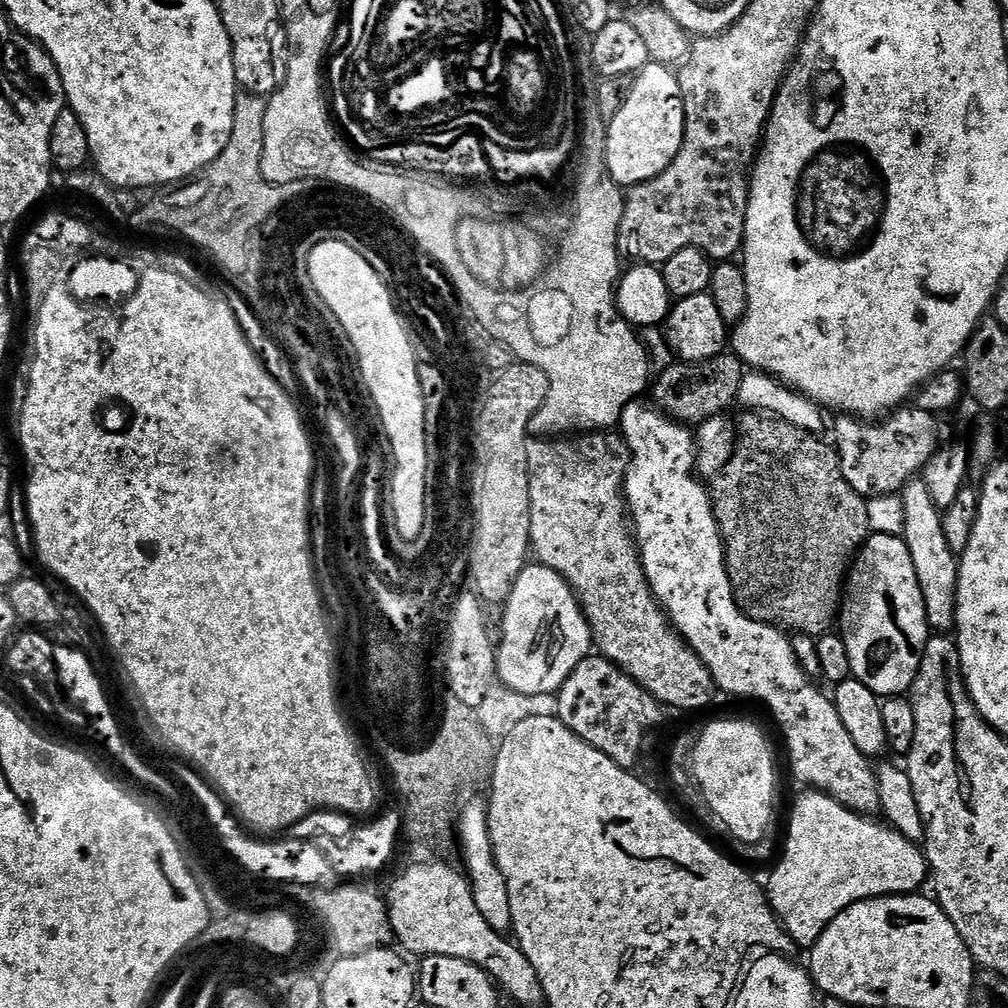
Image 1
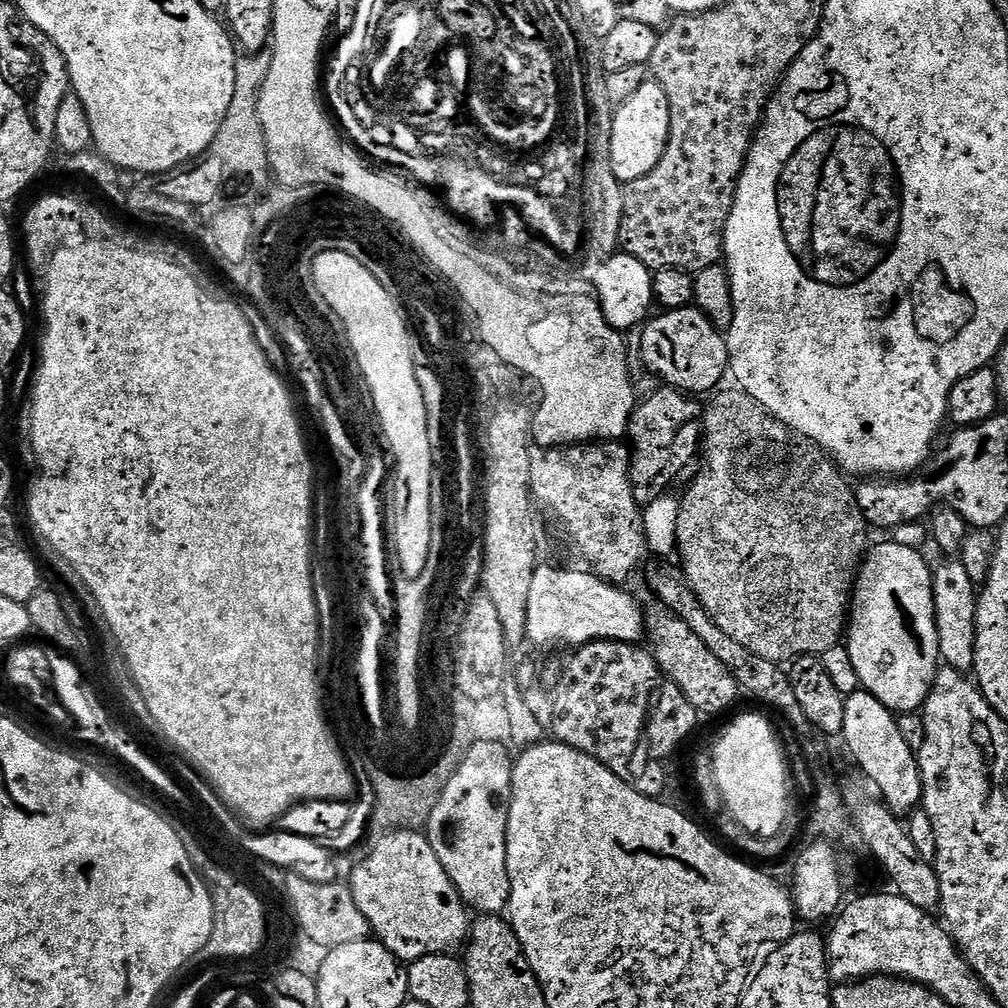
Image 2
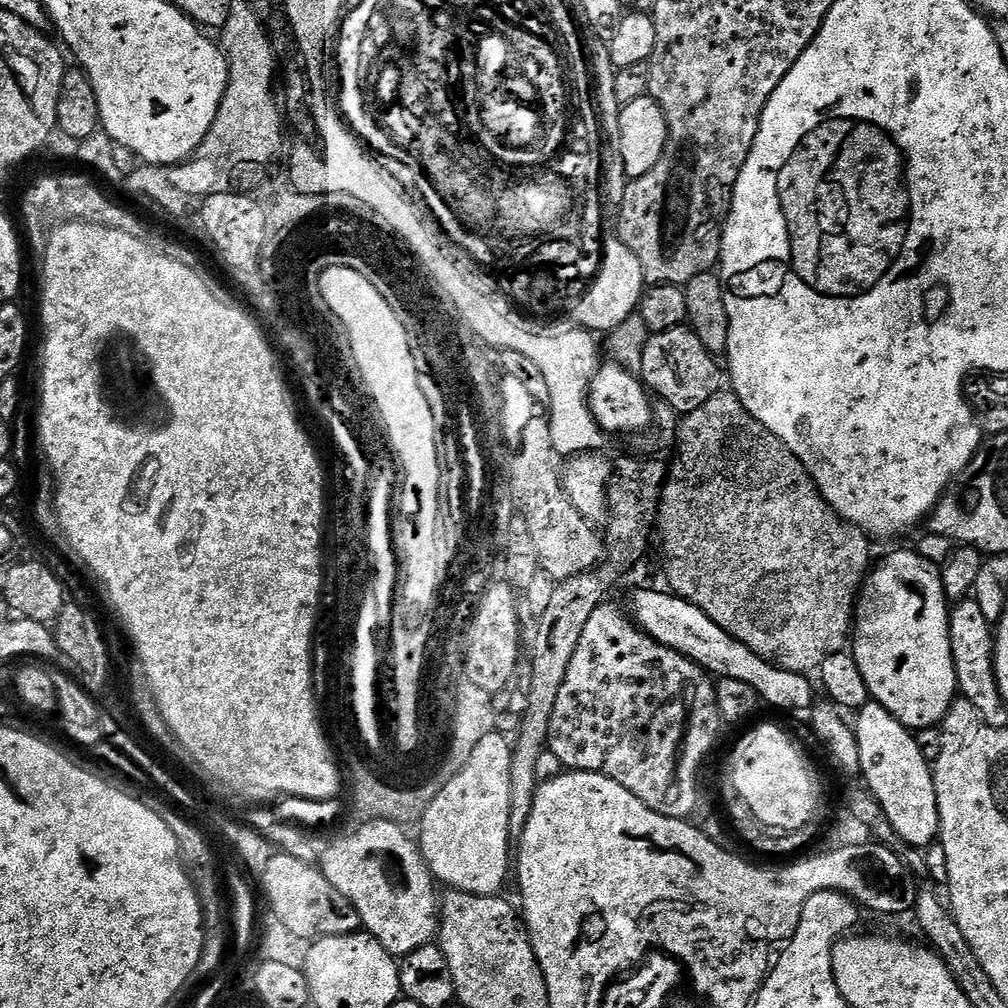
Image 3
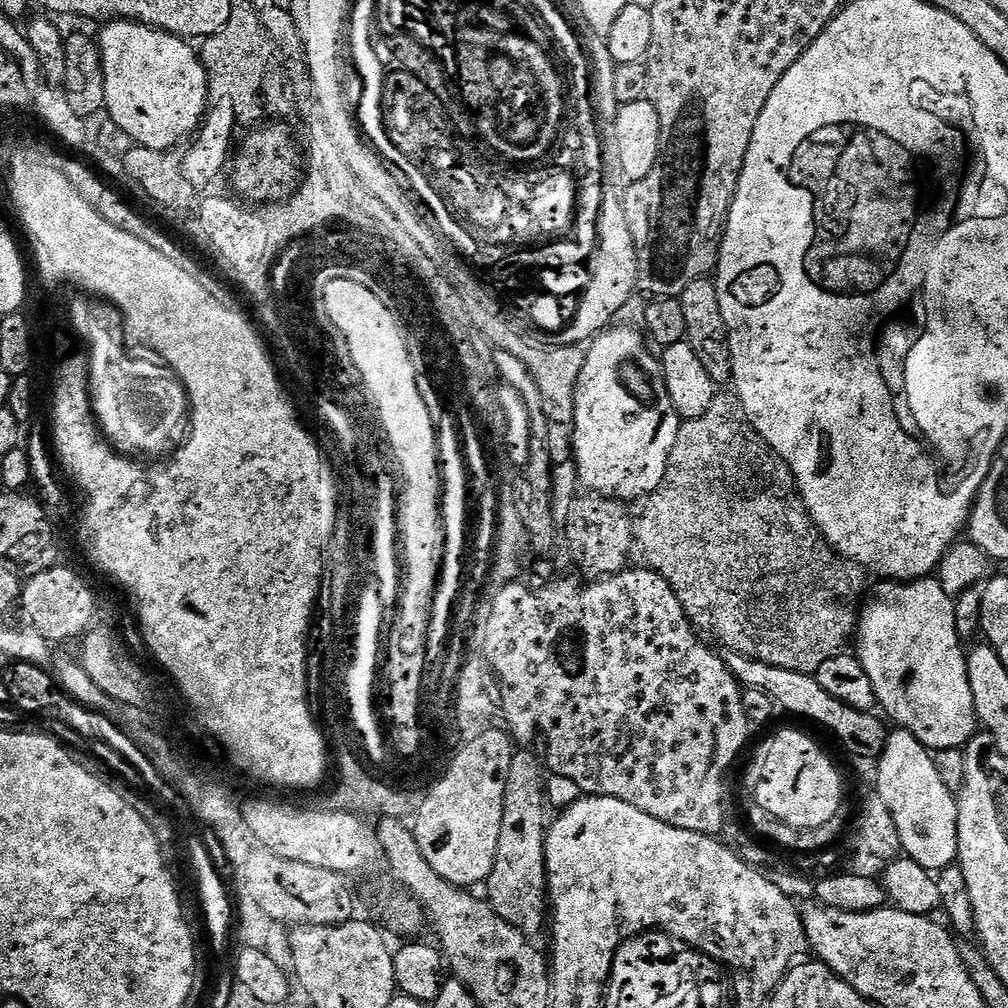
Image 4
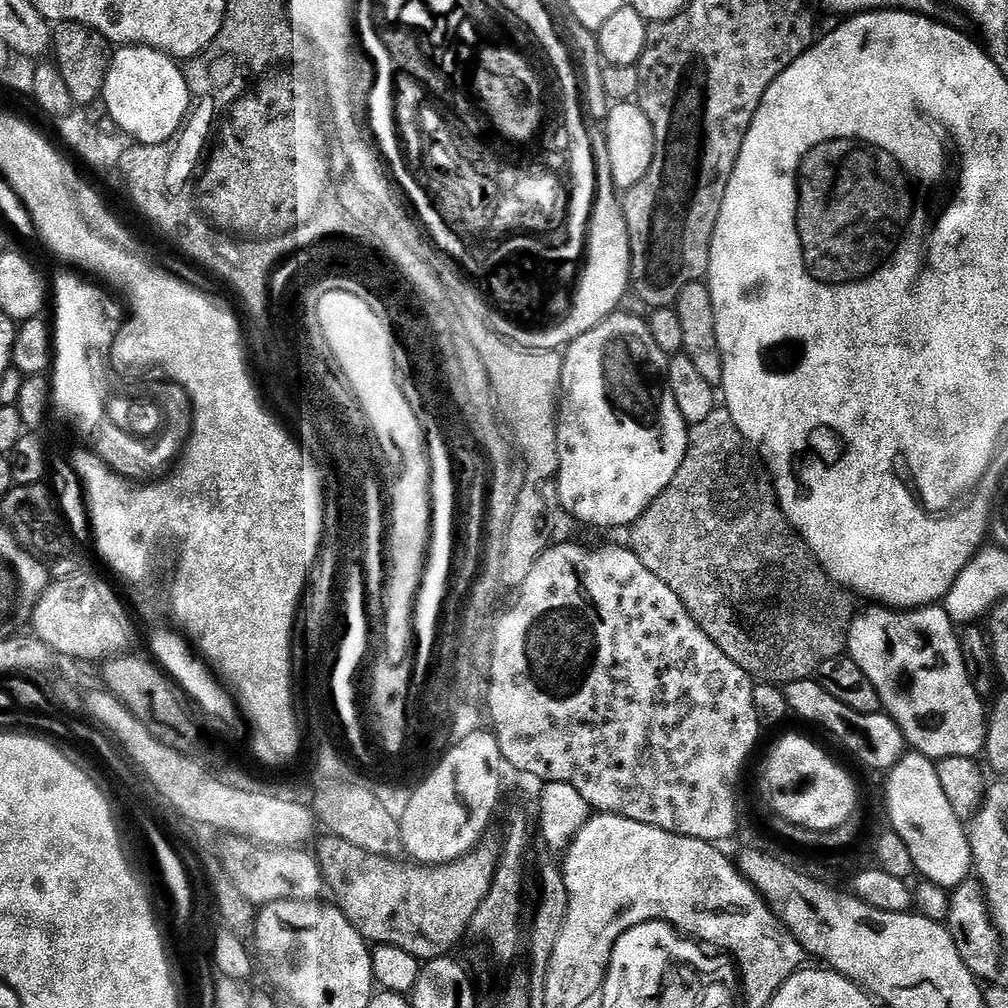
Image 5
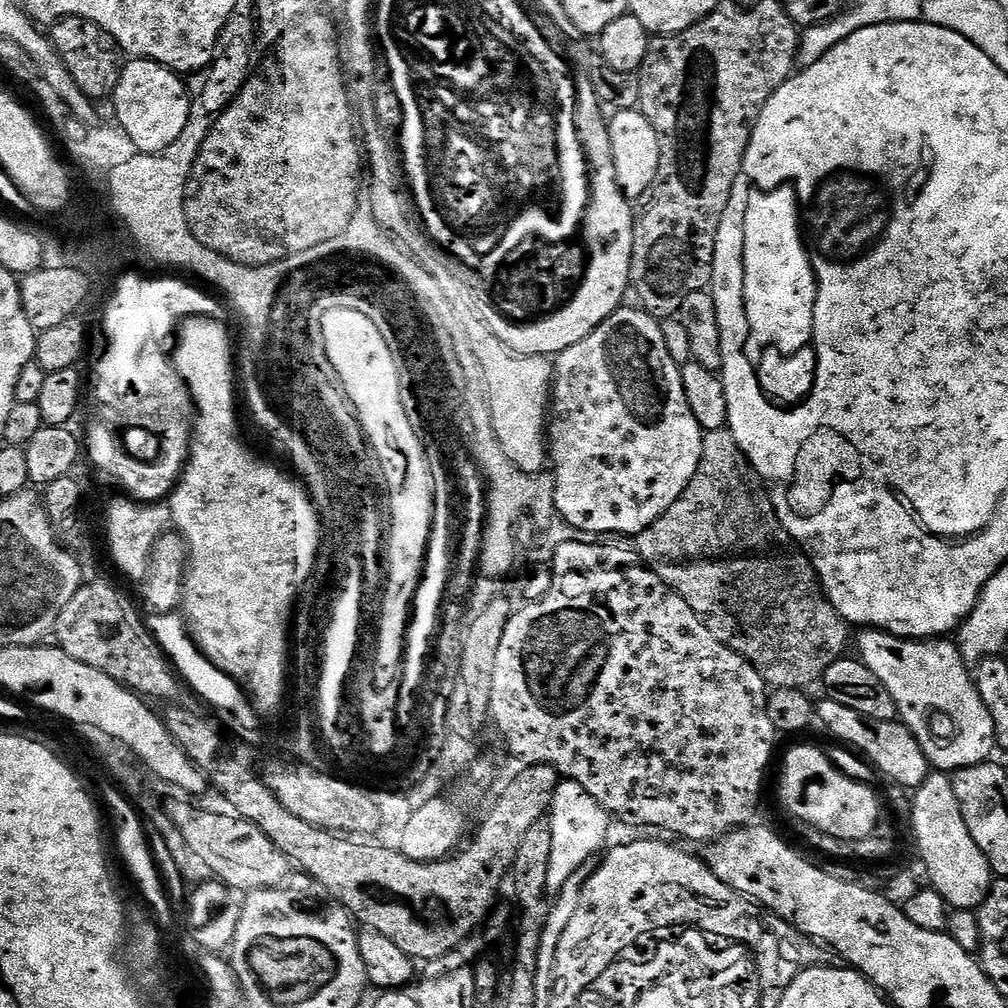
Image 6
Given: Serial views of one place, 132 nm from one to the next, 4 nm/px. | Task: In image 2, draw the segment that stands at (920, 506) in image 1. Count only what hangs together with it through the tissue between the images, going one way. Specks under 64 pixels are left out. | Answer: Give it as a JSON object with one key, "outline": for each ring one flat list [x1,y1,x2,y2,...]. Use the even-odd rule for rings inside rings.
{"outline":[[958,558,941,559,940,565,935,565,932,573,932,589,934,590,934,618,938,630,938,650,940,659,945,665,965,674,974,669,974,650,976,649,976,597,978,586,966,574,966,566]]}

